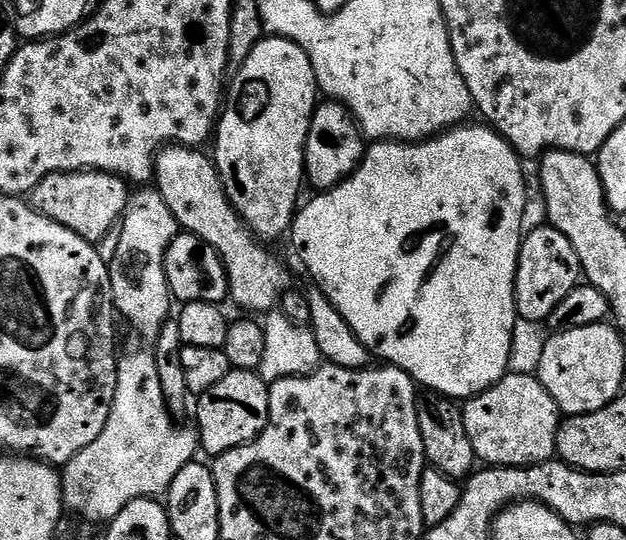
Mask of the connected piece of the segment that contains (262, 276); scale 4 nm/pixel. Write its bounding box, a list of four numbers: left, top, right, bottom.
[154,144,290,312]

